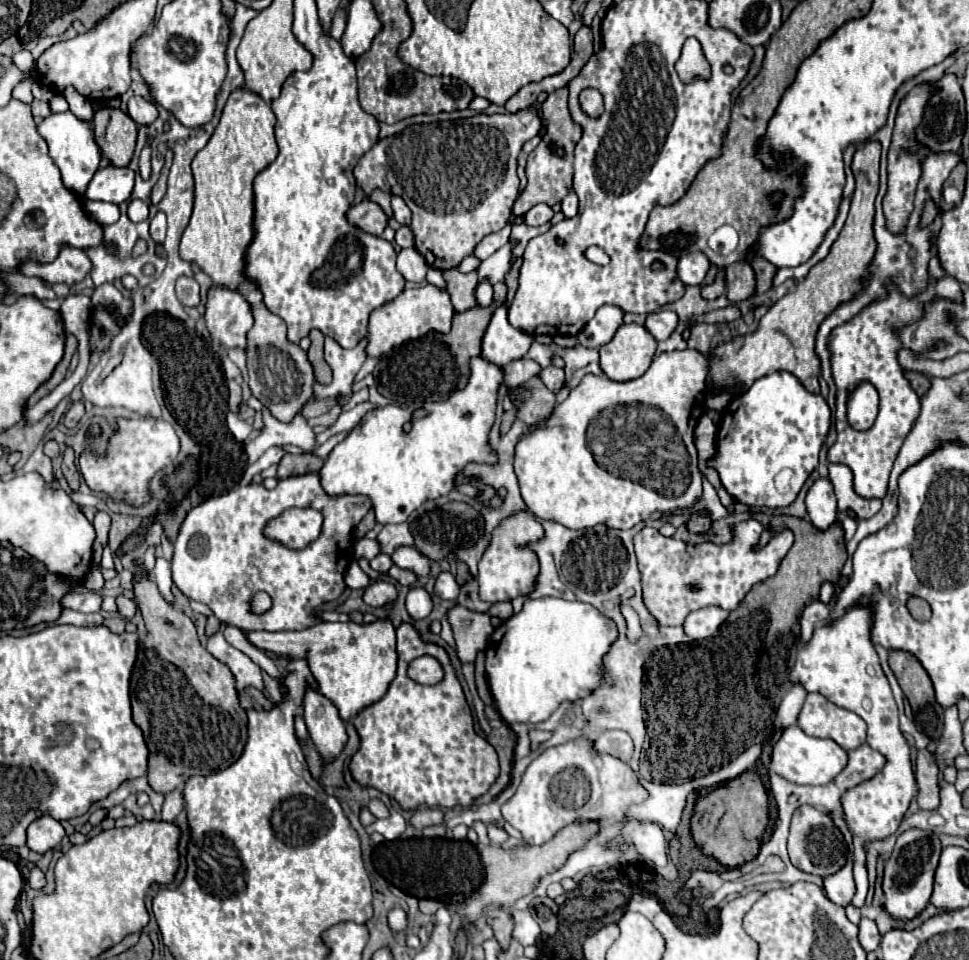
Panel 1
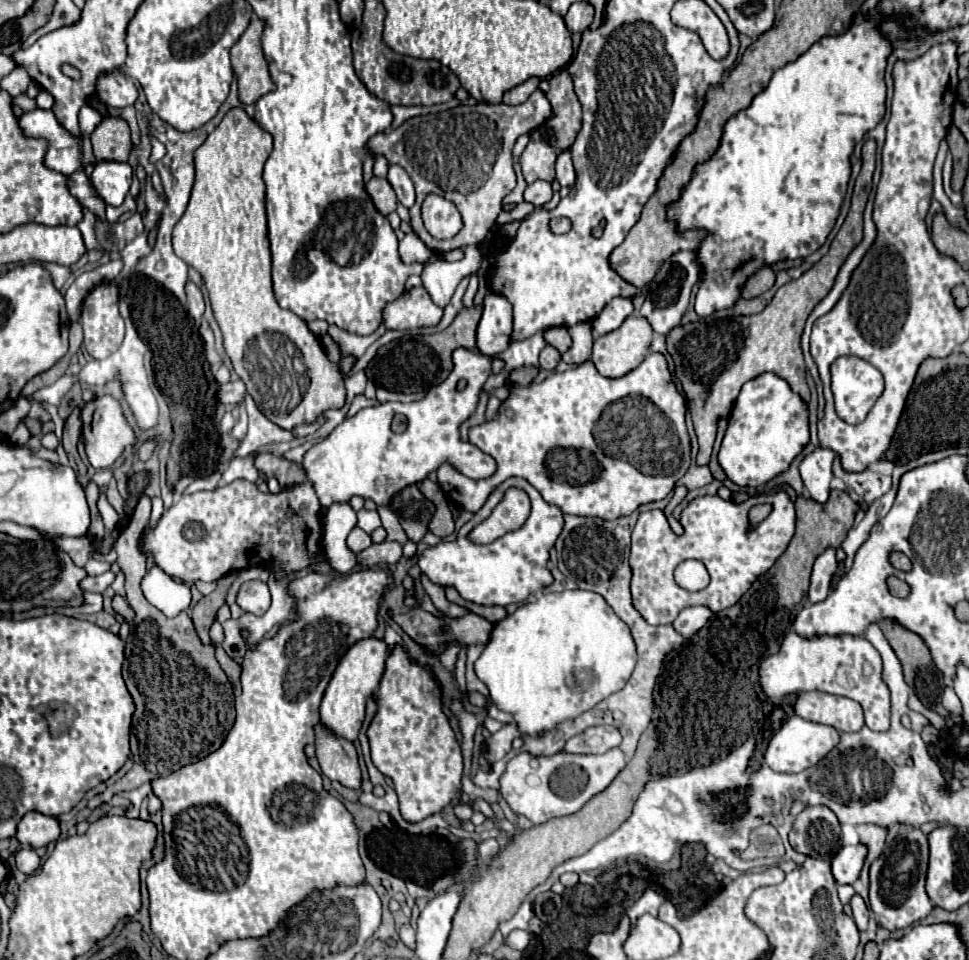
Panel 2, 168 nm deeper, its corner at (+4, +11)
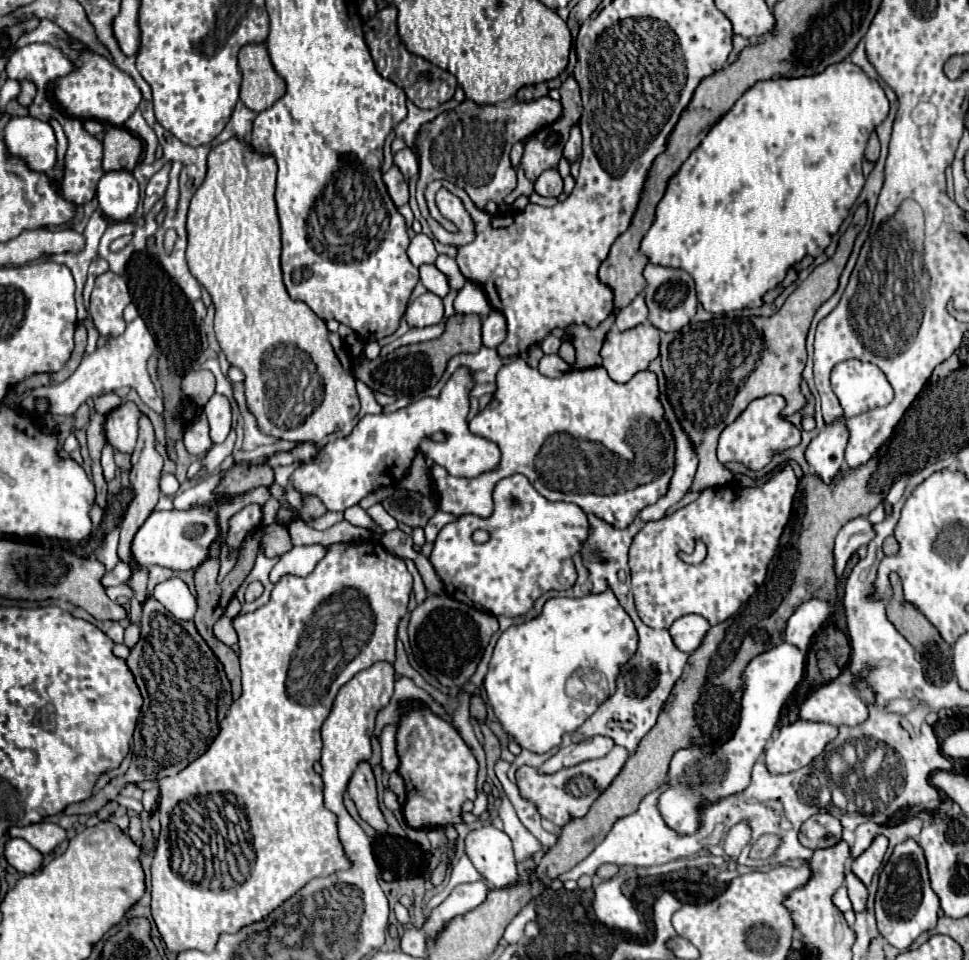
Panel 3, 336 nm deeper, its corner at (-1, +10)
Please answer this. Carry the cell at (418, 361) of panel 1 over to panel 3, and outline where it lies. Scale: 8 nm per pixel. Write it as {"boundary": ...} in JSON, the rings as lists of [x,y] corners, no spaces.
{"boundary":[[[456,313],[448,319],[446,331],[442,333],[442,337],[432,339],[432,341],[424,341],[424,343],[412,343],[412,345],[404,345],[400,349],[396,349],[394,353],[388,353],[386,357],[378,357],[374,361],[366,361],[362,359],[362,363],[358,367],[354,367],[354,375],[356,379],[364,381],[372,391],[380,391],[386,395],[396,395],[402,397],[408,395],[418,395],[424,393],[426,389],[434,387],[440,377],[446,371],[446,363],[464,351],[478,351],[482,347],[482,339],[480,339],[480,327],[482,327],[482,317],[480,315],[462,315]]]}

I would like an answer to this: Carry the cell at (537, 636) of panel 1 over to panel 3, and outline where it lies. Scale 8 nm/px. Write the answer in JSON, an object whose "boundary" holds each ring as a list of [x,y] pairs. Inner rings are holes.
{"boundary":[[[612,591],[580,599],[552,597],[538,617],[512,625],[500,635],[484,677],[488,701],[516,743],[534,753],[546,753],[560,745],[564,733],[576,731],[616,691],[618,671],[634,657],[636,649],[636,627]],[[584,675],[596,677],[592,681],[598,681],[598,693],[586,685],[580,691],[568,691],[566,683],[586,681]]]}

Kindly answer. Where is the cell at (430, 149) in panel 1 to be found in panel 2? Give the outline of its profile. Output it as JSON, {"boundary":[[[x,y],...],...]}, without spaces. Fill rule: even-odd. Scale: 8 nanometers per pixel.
{"boundary":[[[535,90],[529,96],[529,100],[519,104],[519,106],[507,106],[507,104],[497,104],[497,106],[473,104],[473,106],[467,106],[467,104],[461,104],[461,106],[447,110],[447,112],[411,118],[411,120],[403,122],[399,128],[395,128],[393,132],[381,132],[381,134],[373,136],[369,140],[369,152],[373,152],[375,156],[383,154],[391,164],[397,162],[397,164],[405,166],[405,170],[413,178],[415,190],[417,190],[417,200],[411,206],[411,226],[413,226],[415,234],[427,244],[427,248],[433,250],[435,254],[439,254],[439,252],[447,252],[447,250],[455,250],[455,248],[465,248],[469,244],[477,246],[485,240],[485,236],[491,232],[491,228],[493,228],[493,224],[501,212],[501,200],[515,188],[515,172],[513,172],[513,156],[511,156],[515,140],[521,134],[529,134],[533,128],[541,126],[549,116],[551,116],[551,104],[541,90]],[[431,192],[453,200],[455,206],[461,210],[465,226],[451,240],[437,240],[423,226],[421,202],[425,200],[425,194],[431,194]]]}

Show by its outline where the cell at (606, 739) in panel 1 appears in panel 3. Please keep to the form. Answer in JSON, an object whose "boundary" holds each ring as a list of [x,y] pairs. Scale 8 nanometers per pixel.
{"boundary":[[[602,735],[588,737],[588,739],[582,739],[582,741],[572,743],[568,747],[562,747],[538,771],[540,773],[556,773],[556,771],[560,771],[564,767],[572,767],[572,765],[578,765],[578,763],[588,761],[588,759],[604,757],[606,753],[612,751],[612,747],[614,747],[612,739],[606,739]]]}

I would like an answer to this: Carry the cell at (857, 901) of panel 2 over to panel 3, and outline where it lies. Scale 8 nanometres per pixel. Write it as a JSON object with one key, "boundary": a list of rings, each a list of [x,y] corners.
{"boundary":[[[848,869],[846,871],[846,887],[848,887],[848,895],[852,901],[852,907],[856,913],[866,911],[866,899],[868,899],[868,891],[864,887],[864,883]]]}

